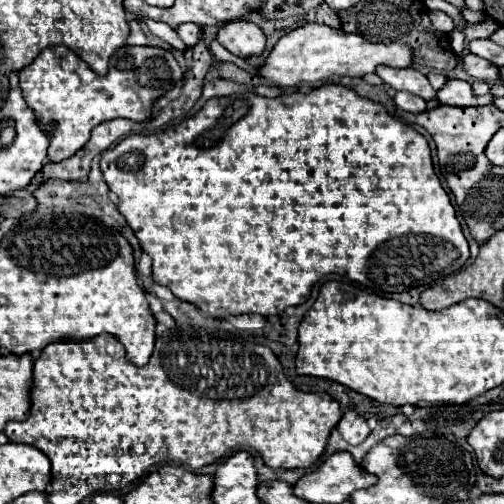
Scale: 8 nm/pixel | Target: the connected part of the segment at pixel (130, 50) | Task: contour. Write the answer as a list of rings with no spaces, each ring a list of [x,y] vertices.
[[[127,45],[113,55],[105,77],[89,69],[71,49],[47,47],[39,57],[19,71],[19,85],[27,105],[35,111],[39,129],[49,137],[49,159],[59,163],[73,157],[91,137],[91,129],[115,117],[145,121],[153,113],[155,101],[183,79],[183,69],[169,49]]]

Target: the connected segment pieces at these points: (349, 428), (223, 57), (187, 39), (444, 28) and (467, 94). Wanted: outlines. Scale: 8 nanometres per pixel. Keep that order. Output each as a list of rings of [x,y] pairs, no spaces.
[[[347,411],[341,421],[337,423],[337,431],[341,433],[341,437],[351,443],[351,445],[359,445],[365,441],[365,437],[371,433],[367,421],[355,413],[355,411]]]
[[[211,41],[211,53],[213,53],[213,57],[217,61],[229,61],[229,63],[235,63],[237,61],[237,57],[231,55],[229,51],[225,51],[217,41]]]
[[[183,23],[183,25],[179,25],[175,31],[177,31],[179,39],[181,39],[187,47],[195,45],[197,39],[199,39],[199,35],[201,35],[201,27],[195,25],[195,23]]]
[[[429,11],[429,19],[431,19],[431,23],[437,31],[441,31],[441,33],[451,33],[453,31],[453,21],[443,11]]]
[[[449,79],[439,91],[437,91],[439,103],[443,105],[455,105],[455,107],[471,107],[471,105],[489,105],[493,103],[494,96],[475,95],[471,85],[467,81],[457,81],[457,79]]]

